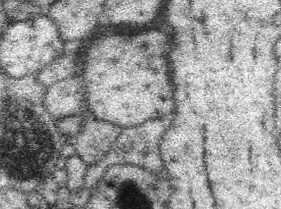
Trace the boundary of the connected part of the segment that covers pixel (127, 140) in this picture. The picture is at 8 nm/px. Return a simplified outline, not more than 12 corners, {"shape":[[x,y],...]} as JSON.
{"shape":[[175,115],[122,127],[101,167],[133,164],[167,177],[159,143]]}

